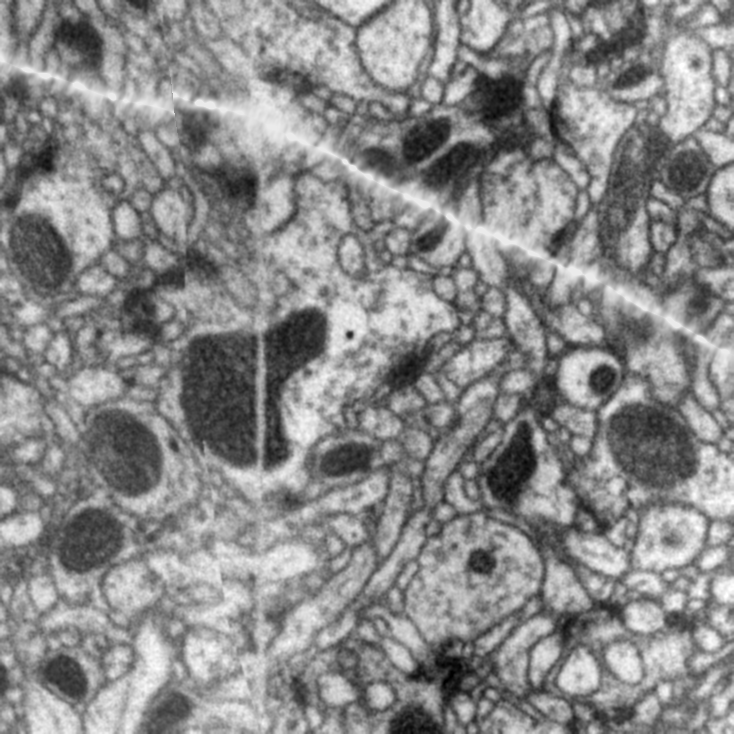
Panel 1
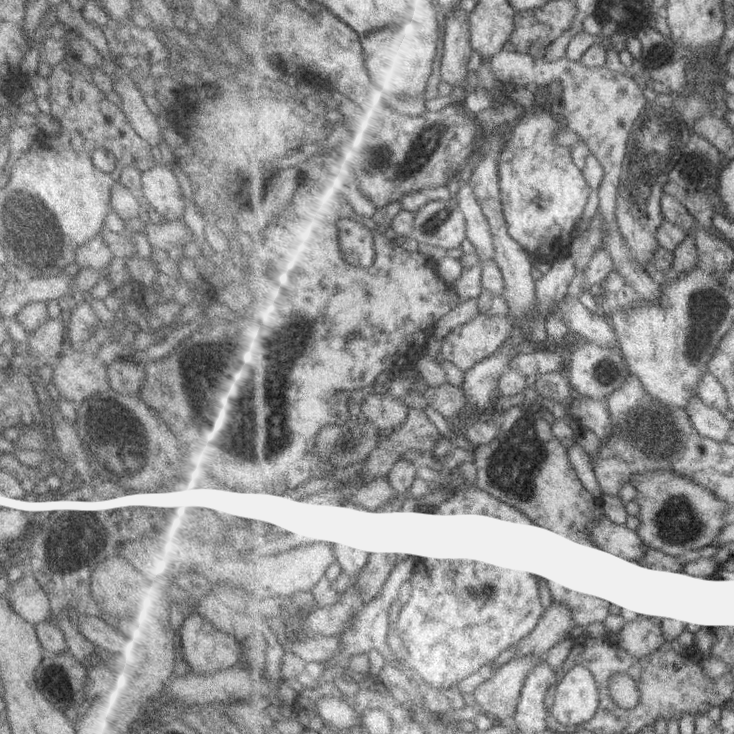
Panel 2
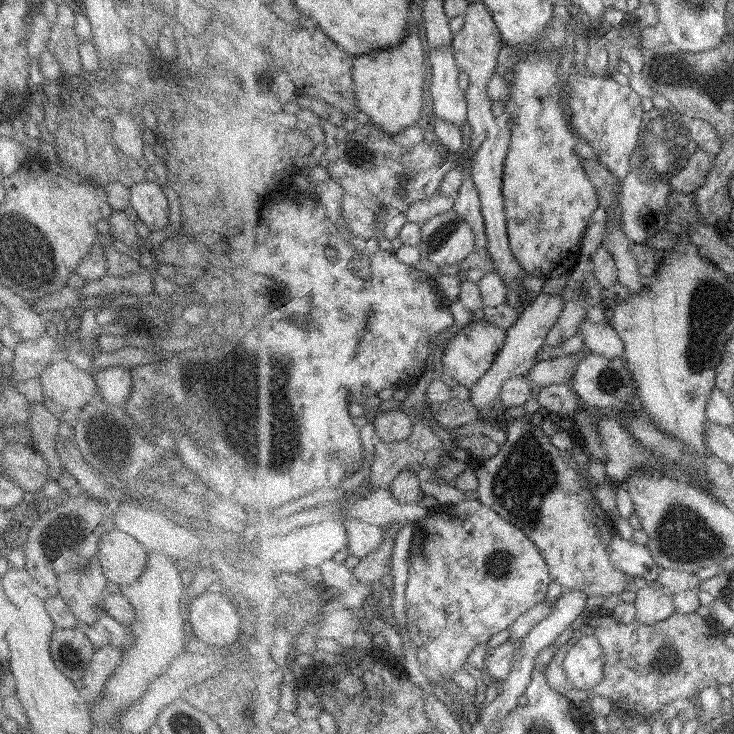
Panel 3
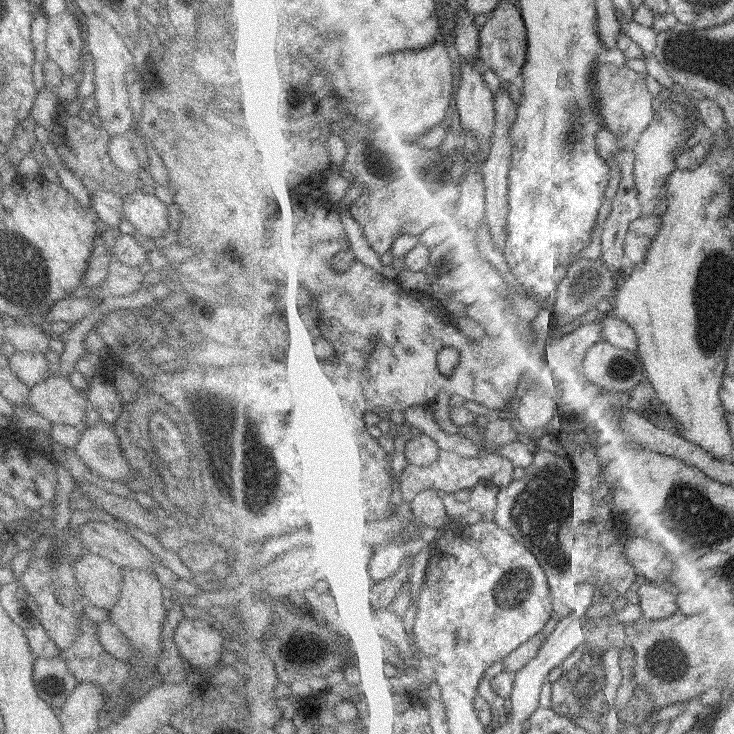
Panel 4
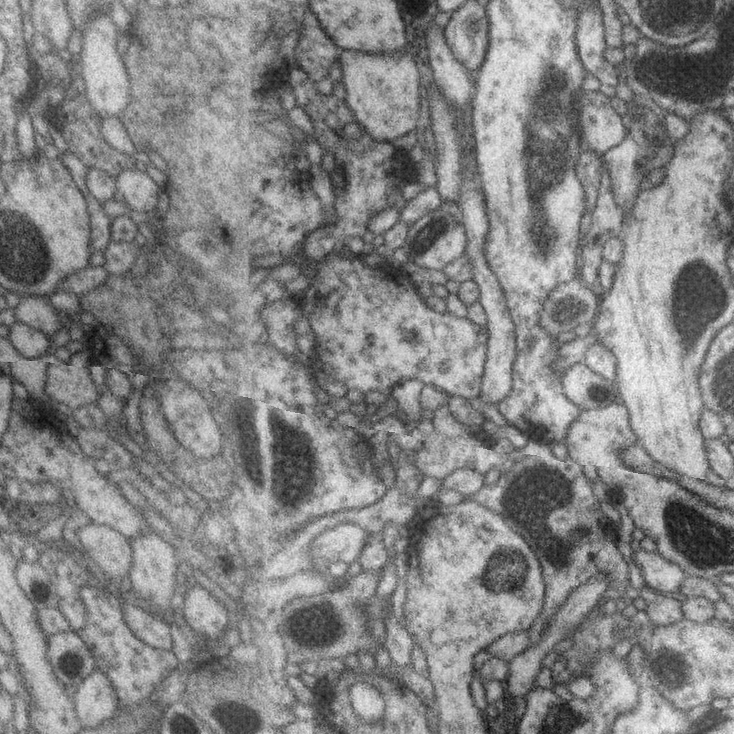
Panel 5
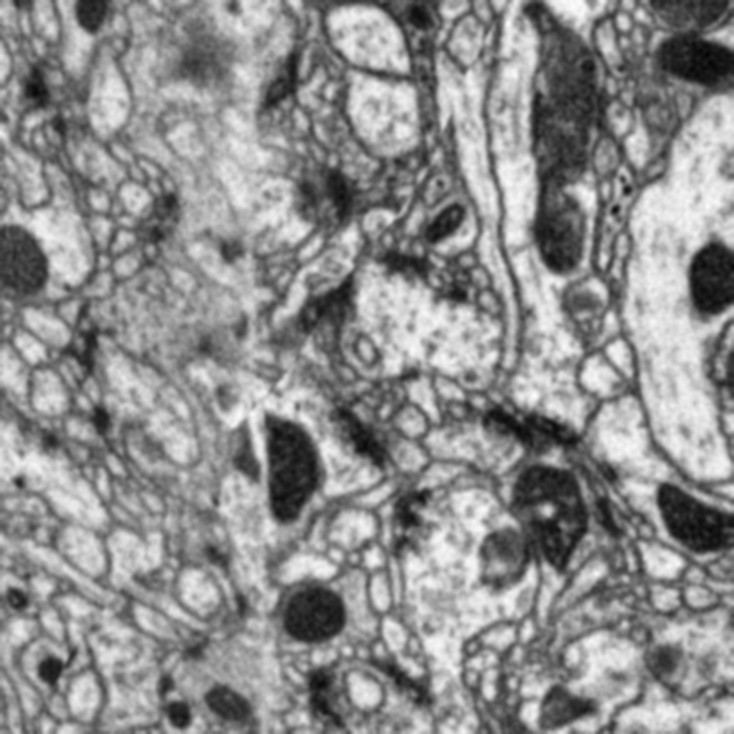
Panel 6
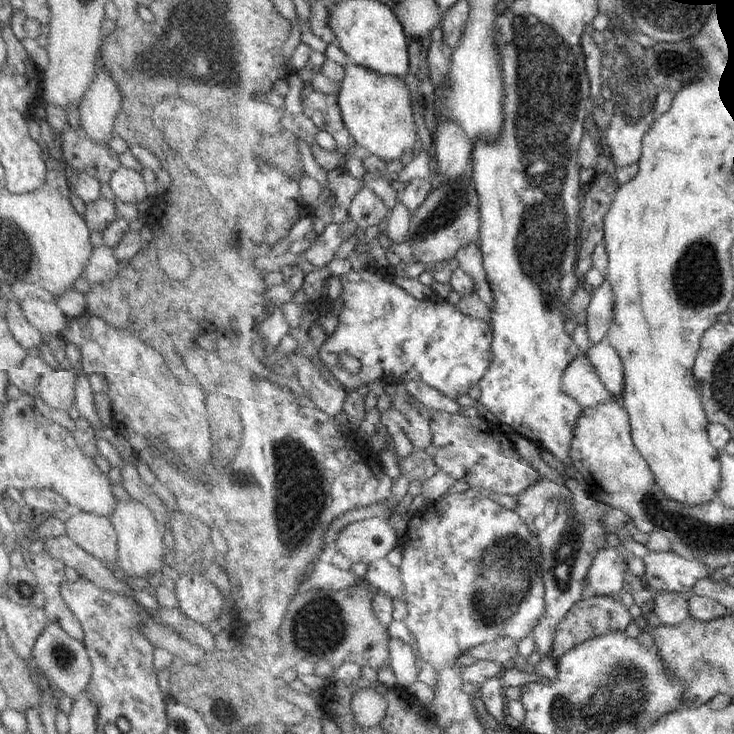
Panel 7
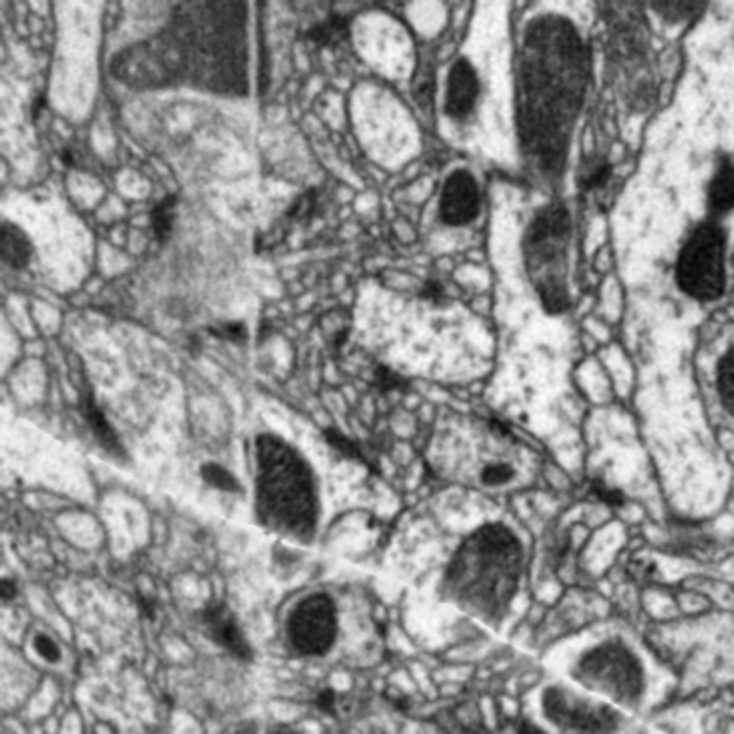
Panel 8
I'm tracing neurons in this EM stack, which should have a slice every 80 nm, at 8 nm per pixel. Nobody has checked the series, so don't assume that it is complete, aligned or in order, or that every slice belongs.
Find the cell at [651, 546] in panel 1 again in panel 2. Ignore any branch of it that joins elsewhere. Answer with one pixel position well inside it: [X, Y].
[679, 515]

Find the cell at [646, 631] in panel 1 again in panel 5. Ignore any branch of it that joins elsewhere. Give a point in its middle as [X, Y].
[663, 609]

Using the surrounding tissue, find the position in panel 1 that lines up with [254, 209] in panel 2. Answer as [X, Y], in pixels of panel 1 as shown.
[257, 210]

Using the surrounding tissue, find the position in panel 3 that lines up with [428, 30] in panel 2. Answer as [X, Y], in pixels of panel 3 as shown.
[419, 52]

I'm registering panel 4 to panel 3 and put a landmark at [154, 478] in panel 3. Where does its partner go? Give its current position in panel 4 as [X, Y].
[136, 507]

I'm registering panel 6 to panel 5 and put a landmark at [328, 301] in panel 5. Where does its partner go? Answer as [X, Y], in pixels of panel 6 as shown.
[343, 292]

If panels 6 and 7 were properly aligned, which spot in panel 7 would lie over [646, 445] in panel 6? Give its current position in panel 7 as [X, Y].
[629, 453]

